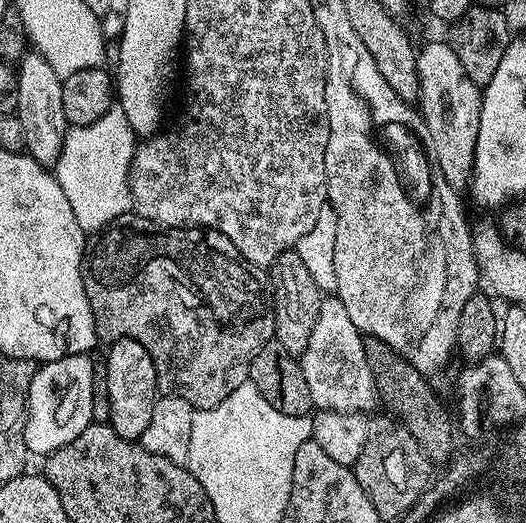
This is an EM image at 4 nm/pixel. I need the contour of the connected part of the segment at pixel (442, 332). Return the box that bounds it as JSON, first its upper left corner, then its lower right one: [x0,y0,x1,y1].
[325,71,479,379]

